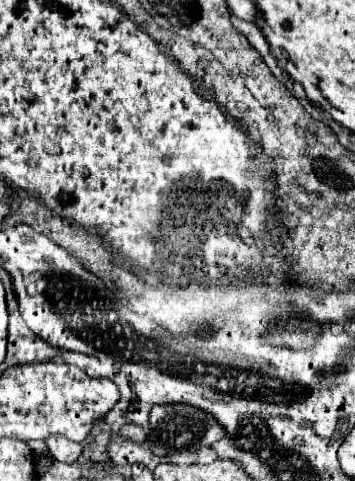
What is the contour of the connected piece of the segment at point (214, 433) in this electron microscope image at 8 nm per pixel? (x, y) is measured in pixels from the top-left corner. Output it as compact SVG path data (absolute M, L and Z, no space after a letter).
M166 403L154 405L150 411L150 449L158 457L172 457L180 451L194 451L210 447L216 441L224 439L224 427L204 409L186 405L186 403Z

